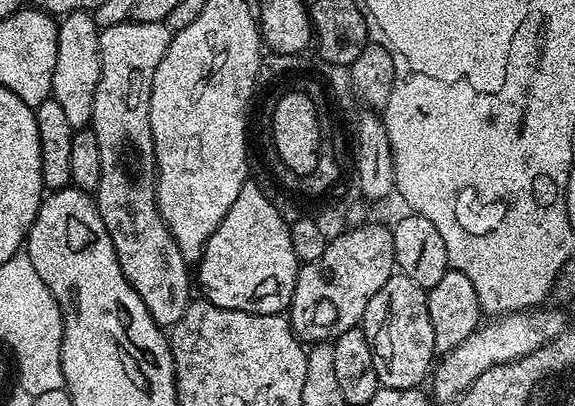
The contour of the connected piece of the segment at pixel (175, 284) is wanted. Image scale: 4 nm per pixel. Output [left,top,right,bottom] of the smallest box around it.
[89,19,193,327]

